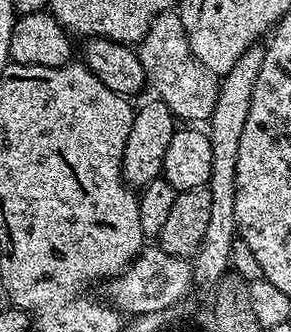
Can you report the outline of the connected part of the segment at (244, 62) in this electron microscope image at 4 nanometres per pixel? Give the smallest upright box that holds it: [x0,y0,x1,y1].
[192,44,265,287]

